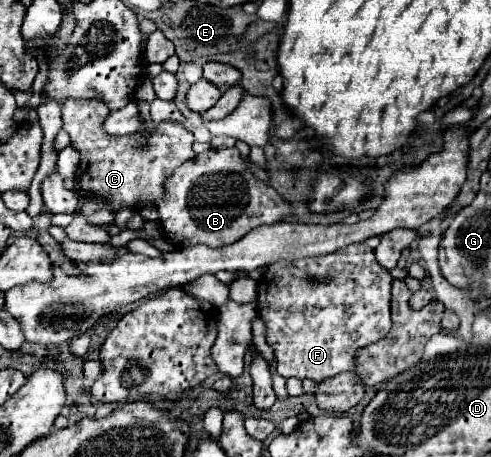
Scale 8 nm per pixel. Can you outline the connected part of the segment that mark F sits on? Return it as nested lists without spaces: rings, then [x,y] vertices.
[[[356,243],[356,245],[348,245],[346,249],[328,253],[326,257],[308,257],[308,259],[296,259],[296,261],[278,261],[266,267],[262,279],[258,281],[258,317],[264,321],[266,325],[266,343],[274,349],[274,357],[276,357],[276,369],[278,375],[282,375],[284,379],[288,377],[296,377],[296,379],[312,379],[312,381],[326,381],[338,373],[346,373],[346,371],[354,371],[356,369],[356,351],[372,345],[376,341],[380,341],[382,337],[388,335],[390,331],[390,287],[392,287],[392,275],[388,269],[384,269],[376,257],[374,251],[370,247],[366,247],[364,243]]]

